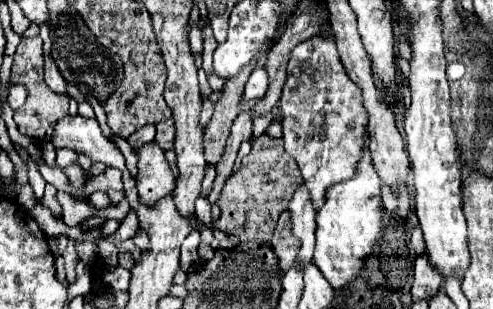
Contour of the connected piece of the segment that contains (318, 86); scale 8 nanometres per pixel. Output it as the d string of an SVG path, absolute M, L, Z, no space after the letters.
M325 16L321 18L321 30L293 48L287 66L287 82L279 100L283 112L285 150L297 160L315 212L319 212L325 204L327 188L357 174L361 138L367 132L369 120L361 88L349 78L339 58L335 40L325 36L329 28L331 22Z

